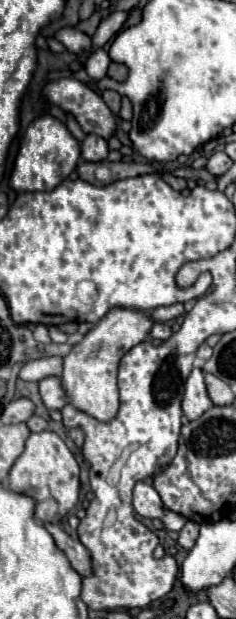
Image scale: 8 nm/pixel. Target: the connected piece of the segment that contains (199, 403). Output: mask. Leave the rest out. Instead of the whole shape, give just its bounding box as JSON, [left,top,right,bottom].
[183,369,213,421]

